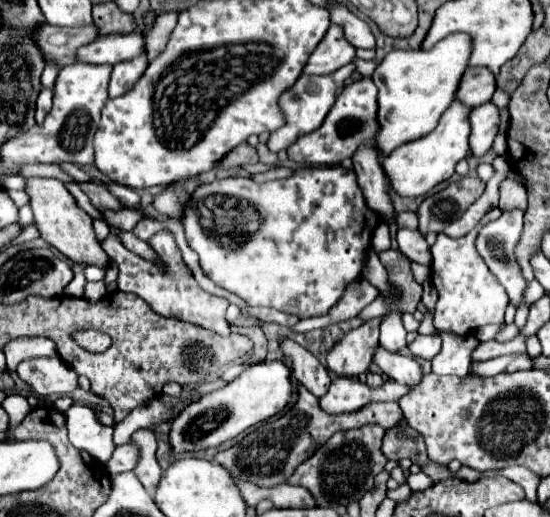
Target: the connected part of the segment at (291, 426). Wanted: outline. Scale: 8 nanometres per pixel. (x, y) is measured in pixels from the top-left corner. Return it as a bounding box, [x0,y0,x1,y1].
[215,387,403,489]

